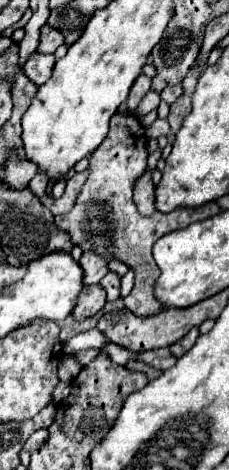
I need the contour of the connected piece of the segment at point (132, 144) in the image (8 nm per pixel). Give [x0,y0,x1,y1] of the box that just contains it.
[54,114,200,316]

